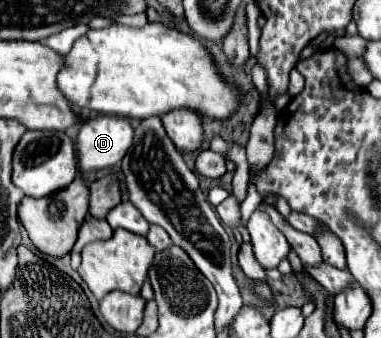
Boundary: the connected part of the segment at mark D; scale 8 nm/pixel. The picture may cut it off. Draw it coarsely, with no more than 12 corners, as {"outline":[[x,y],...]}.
{"outline":[[121,116],[81,124],[75,150],[81,172],[121,162],[133,128]]}

